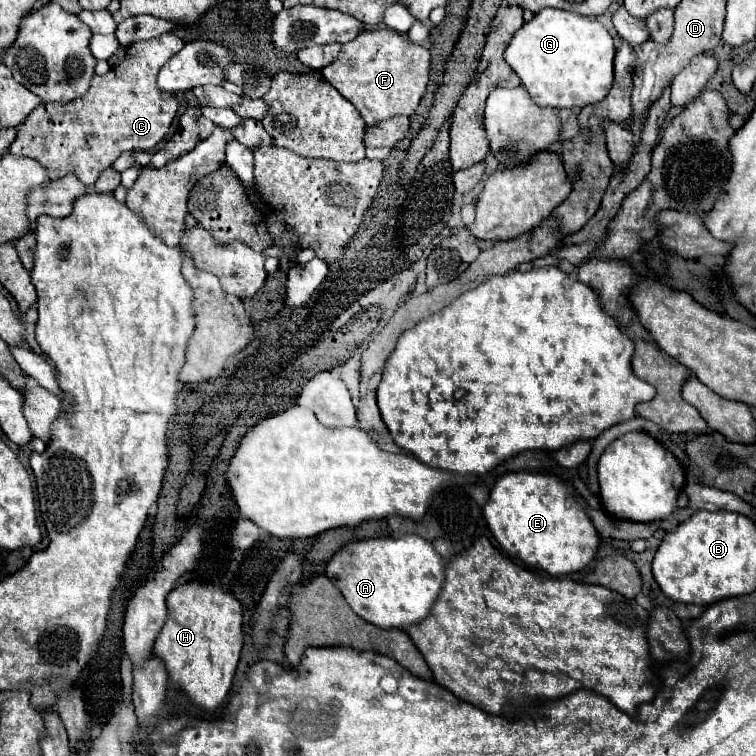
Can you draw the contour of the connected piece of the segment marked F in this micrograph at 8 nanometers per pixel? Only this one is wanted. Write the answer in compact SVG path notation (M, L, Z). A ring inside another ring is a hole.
M365 29L355 39L343 43L337 59L321 73L359 109L369 127L381 119L389 119L391 115L413 115L429 81L429 63L429 49L407 41L407 37L397 31Z

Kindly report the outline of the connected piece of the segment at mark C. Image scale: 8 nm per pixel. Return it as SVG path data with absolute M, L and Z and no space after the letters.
M165 33L151 41L139 41L129 45L125 51L125 59L115 69L109 69L105 75L93 75L91 87L83 97L73 99L65 105L41 103L33 111L33 115L29 115L29 119L25 119L25 123L21 123L21 127L17 129L15 141L13 145L9 145L9 153L39 161L45 167L49 179L59 179L73 173L83 185L91 187L101 175L101 171L111 167L123 151L151 151L159 141L163 141L179 109L179 97L165 95L157 87L157 73L167 63L167 59L181 49L183 41L173 33Z

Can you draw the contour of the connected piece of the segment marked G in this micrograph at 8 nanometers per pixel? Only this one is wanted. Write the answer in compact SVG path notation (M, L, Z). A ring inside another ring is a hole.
M543 9L515 31L505 61L519 75L531 99L541 107L585 107L601 101L613 83L615 45L609 31L597 21L563 9Z

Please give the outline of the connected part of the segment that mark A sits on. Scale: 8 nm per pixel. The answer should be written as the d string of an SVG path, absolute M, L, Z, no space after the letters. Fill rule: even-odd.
M401 535L401 537L377 537L377 539L361 539L355 543L343 545L327 563L325 575L333 581L337 589L341 589L349 607L363 617L365 621L377 627L395 627L403 629L409 623L419 623L425 619L443 587L443 559L433 549L429 541L419 535Z

